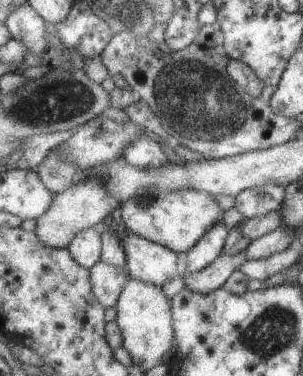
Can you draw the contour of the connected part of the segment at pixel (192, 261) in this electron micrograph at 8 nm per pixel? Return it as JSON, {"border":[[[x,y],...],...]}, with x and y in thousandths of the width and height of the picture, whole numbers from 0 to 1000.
{"border":[[[719,590],[667,638],[653,654],[640,654],[617,670],[617,723],[667,723],[677,713],[700,707],[733,676],[743,673],[759,606],[736,590]]]}

